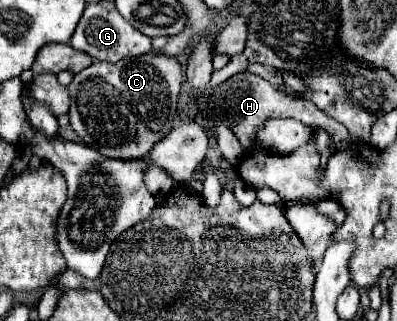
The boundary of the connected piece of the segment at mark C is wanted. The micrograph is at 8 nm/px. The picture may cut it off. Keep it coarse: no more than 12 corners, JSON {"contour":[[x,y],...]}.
{"contour":[[93,61],[69,85],[71,127],[141,159],[175,121],[181,65]]}

